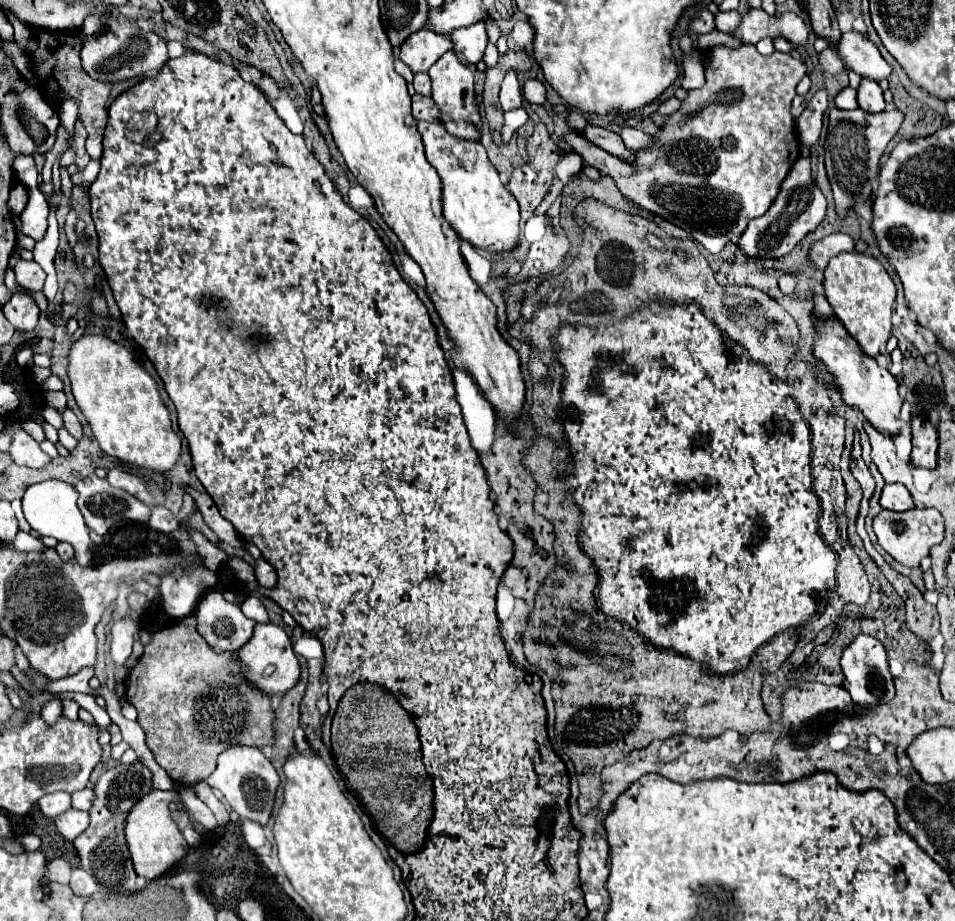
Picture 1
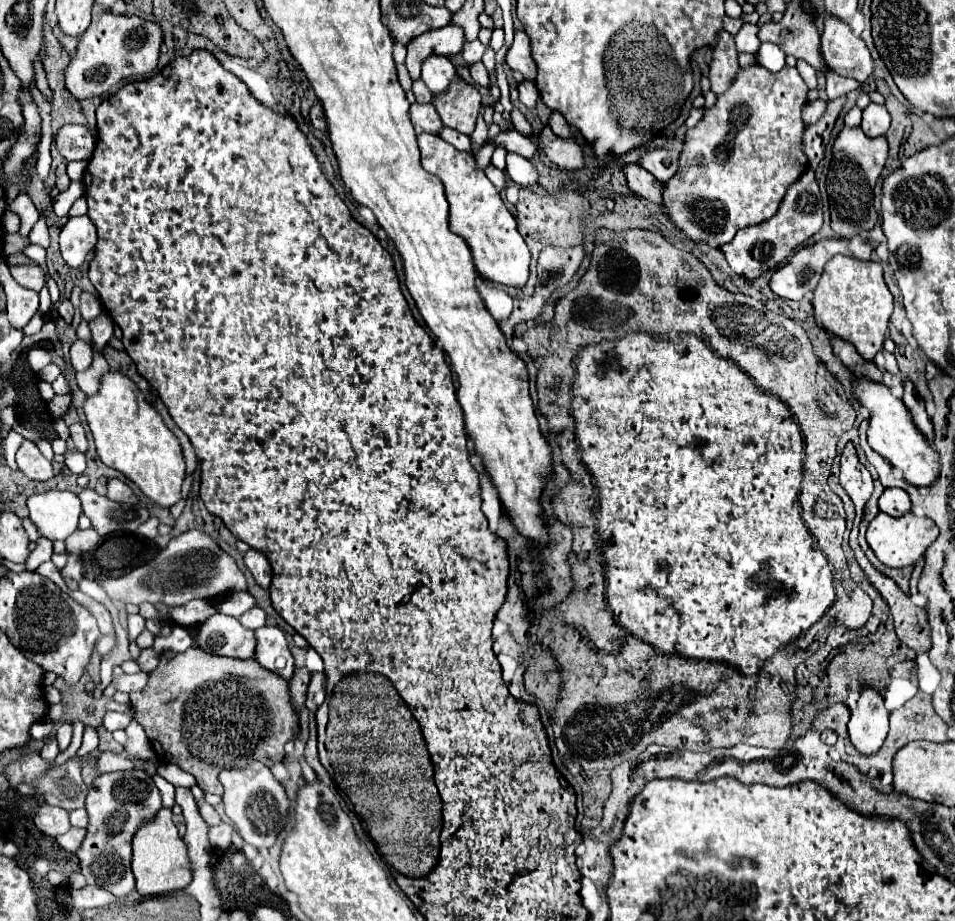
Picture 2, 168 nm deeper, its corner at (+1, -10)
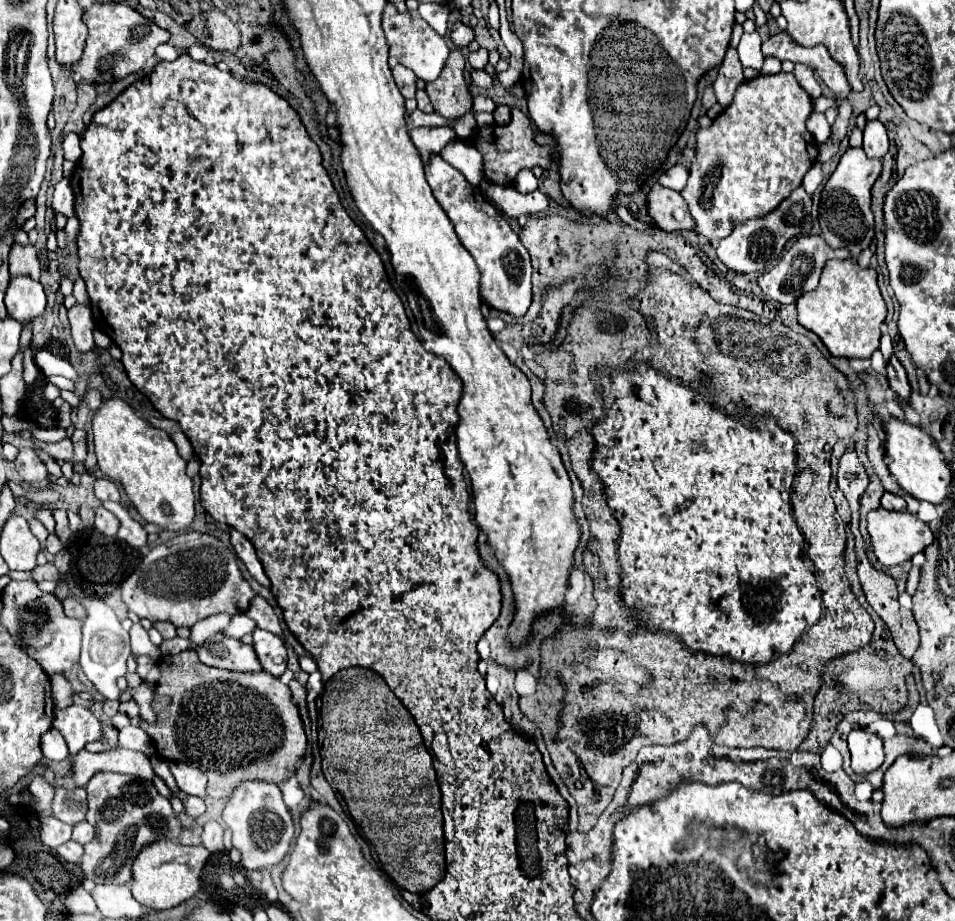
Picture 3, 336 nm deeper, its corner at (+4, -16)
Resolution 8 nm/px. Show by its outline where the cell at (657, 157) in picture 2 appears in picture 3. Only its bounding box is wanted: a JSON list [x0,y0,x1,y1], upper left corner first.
[658,164,688,192]

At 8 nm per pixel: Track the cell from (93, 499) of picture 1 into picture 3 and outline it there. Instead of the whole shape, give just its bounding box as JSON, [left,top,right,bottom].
[94,506,120,536]

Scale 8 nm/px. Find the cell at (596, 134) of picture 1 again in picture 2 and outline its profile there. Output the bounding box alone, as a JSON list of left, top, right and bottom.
[623,164,665,204]

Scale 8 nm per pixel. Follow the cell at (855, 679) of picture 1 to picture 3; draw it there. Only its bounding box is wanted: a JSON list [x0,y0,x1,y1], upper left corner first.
[848,728,884,774]

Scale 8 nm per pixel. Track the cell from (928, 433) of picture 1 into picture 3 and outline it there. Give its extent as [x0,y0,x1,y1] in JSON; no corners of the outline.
[886,354,910,402]

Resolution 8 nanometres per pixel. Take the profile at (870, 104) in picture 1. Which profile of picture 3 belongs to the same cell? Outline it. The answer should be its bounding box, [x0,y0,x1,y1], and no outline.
[864,120,888,158]

